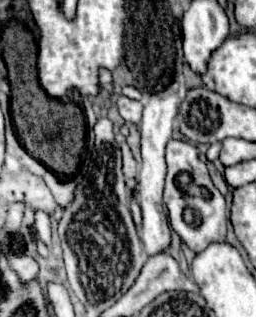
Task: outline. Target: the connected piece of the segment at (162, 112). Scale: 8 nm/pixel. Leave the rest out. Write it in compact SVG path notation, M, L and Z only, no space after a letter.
M177 81L165 89L165 93L153 93L149 95L149 101L145 103L143 119L141 119L141 171L139 171L139 205L143 211L143 225L141 225L141 241L145 245L147 255L167 251L171 241L171 229L167 223L167 215L163 209L163 179L165 179L165 145L171 139L173 133L173 121L179 109L177 99Z

